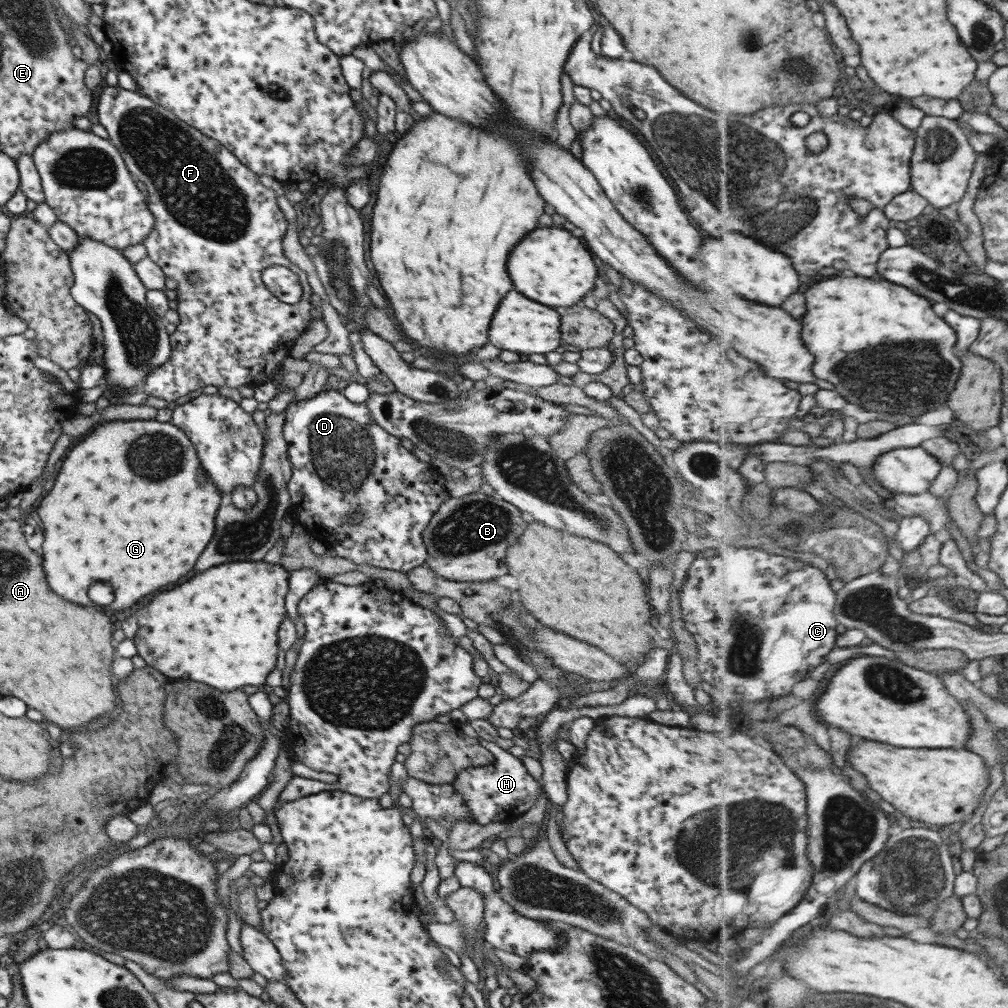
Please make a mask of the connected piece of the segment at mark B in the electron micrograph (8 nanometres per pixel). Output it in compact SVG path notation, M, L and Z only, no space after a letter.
M472 493L448 498L432 516L423 533L430 565L442 578L454 582L484 582L509 574L506 556L509 546L520 538L528 522L513 504L497 495Z

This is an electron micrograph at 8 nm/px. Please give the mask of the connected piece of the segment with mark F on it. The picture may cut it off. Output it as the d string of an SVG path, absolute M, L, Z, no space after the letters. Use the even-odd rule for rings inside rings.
M118 86L104 88L100 100L98 100L98 122L108 131L109 141L120 151L120 156L124 159L125 166L132 174L135 181L142 181L147 189L148 209L152 211L152 216L156 219L154 230L144 238L143 245L147 248L147 256L150 257L164 272L165 276L176 280L178 287L178 315L180 315L180 323L177 325L174 333L170 335L170 345L172 345L172 356L168 362L164 362L162 366L156 367L144 380L142 390L146 393L162 398L166 402L180 402L187 398L189 392L194 392L198 388L205 386L228 386L230 388L240 388L244 384L250 386L258 386L264 383L271 383L274 376L281 371L284 358L289 356L289 351L295 340L304 332L306 332L311 323L310 298L312 296L312 288L308 285L306 272L301 270L296 264L292 263L282 249L282 239L286 236L286 228L288 223L284 217L284 211L278 207L278 195L274 190L263 186L260 183L259 176L252 172L250 168L241 164L232 154L231 150L222 146L220 142L213 138L204 136L200 131L190 126L187 122L178 119L170 110L164 109L162 106L155 104L146 96L124 90ZM280 265L286 266L292 272L296 273L300 285L302 285L302 296L295 305L289 305L280 302L268 287L264 285L261 279L262 271L270 266Z

